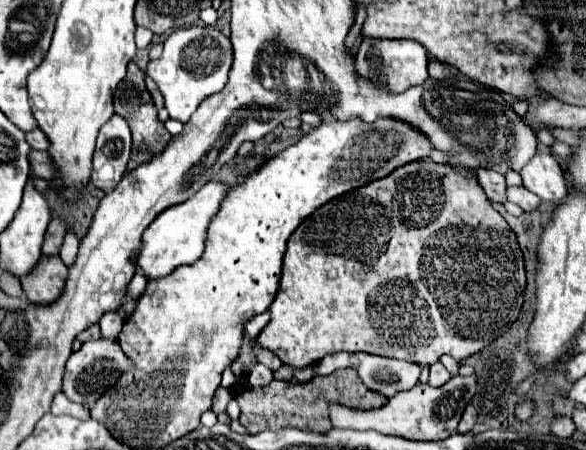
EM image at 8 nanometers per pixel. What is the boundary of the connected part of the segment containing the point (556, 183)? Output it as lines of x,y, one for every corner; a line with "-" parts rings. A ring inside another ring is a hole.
538,152
524,166
524,172
520,172
520,174
522,174
524,186
530,192
534,192
540,200
560,204
568,194
566,176
564,176
558,160
552,154

